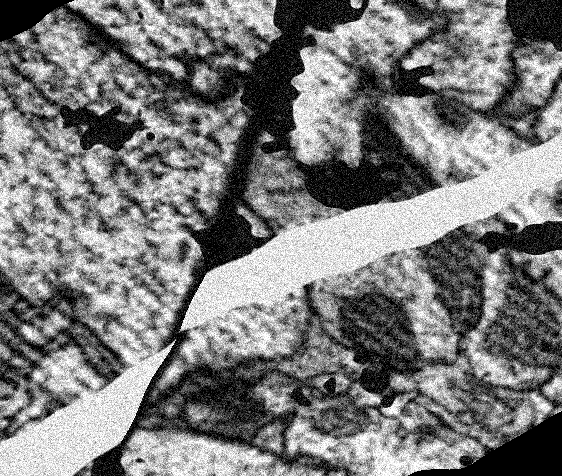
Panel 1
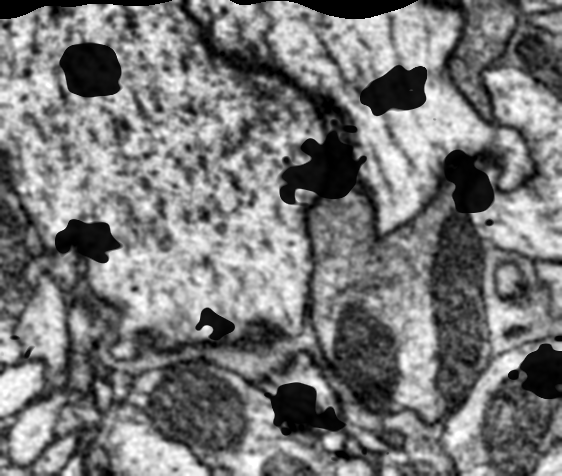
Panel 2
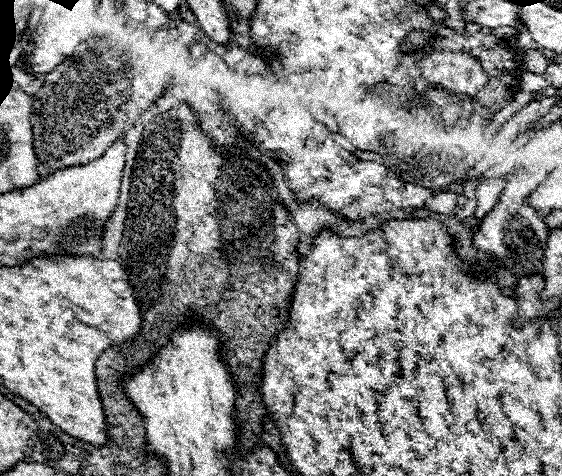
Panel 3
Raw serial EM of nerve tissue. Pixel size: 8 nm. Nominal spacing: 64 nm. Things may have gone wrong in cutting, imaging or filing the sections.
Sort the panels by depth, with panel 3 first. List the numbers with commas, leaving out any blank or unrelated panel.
3, 2, 1

